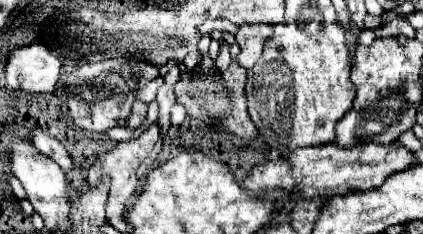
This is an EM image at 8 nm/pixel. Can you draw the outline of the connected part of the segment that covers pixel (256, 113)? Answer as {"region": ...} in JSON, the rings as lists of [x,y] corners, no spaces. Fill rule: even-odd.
{"region":[[[304,22],[274,24],[274,30],[276,36],[266,44],[262,54],[262,62],[274,64],[262,64],[262,68],[258,64],[248,72],[248,114],[264,144],[278,154],[288,154],[302,146],[330,144],[336,138],[336,122],[352,108],[354,100],[350,50],[344,30],[336,22],[326,22],[316,36],[308,34]]]}

